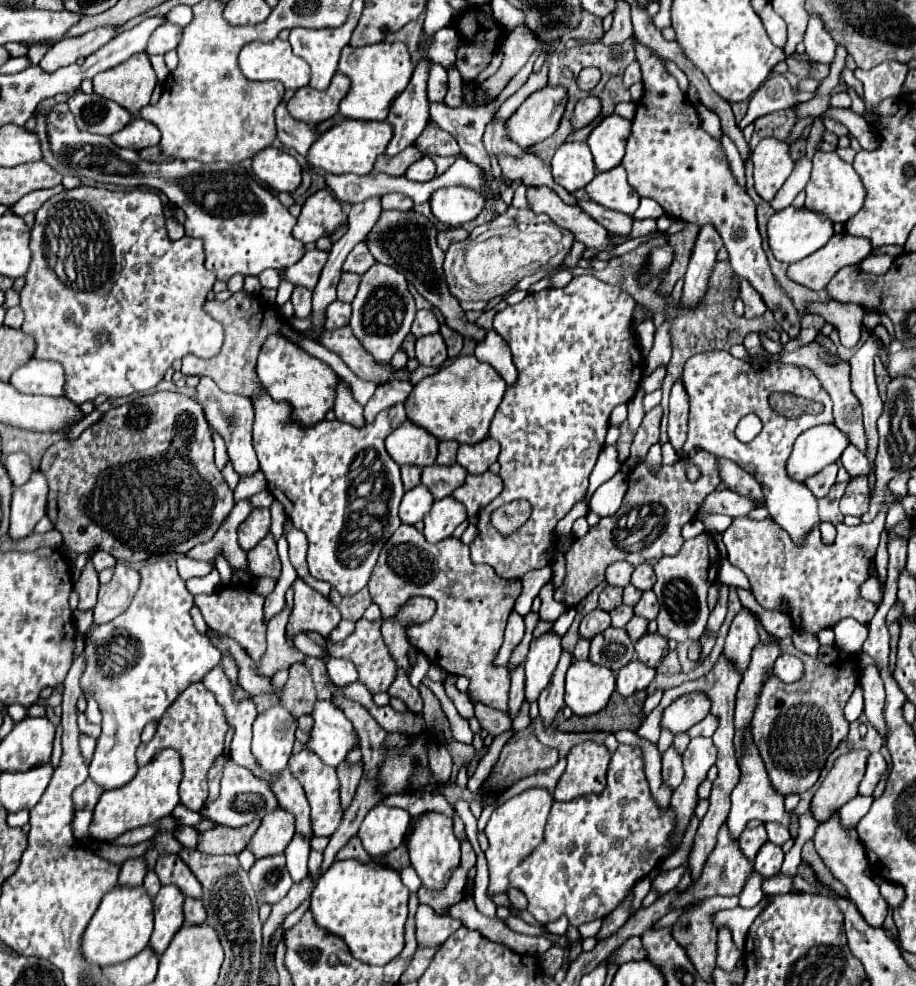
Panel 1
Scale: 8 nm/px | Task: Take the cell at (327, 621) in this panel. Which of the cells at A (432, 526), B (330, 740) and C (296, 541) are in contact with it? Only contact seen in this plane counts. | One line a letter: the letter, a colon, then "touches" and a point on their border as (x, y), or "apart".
A: apart
B: apart
C: touches (312, 587)

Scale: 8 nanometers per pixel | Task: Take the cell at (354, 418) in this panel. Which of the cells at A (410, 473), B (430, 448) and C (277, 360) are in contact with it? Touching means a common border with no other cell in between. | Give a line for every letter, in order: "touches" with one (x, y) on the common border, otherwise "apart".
A: apart
B: apart
C: touches (334, 392)

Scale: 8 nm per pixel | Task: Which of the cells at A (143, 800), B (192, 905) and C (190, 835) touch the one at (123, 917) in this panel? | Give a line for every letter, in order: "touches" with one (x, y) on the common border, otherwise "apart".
A: apart
B: apart
C: apart

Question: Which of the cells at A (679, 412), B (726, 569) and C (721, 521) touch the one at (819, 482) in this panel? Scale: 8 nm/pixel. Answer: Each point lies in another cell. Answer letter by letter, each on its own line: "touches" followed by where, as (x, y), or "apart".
A: apart
B: apart
C: apart

